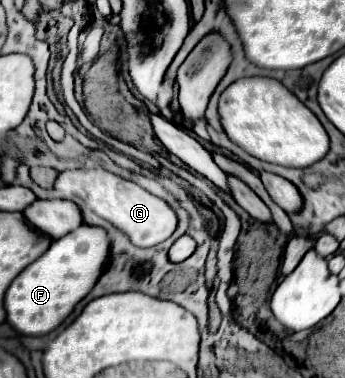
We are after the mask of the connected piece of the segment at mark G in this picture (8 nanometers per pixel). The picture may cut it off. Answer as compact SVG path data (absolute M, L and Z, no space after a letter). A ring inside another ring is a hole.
M81 169L79 173L63 171L63 173L59 173L59 177L55 181L55 191L59 191L59 193L77 191L77 195L79 195L75 199L77 203L87 205L95 215L99 215L101 219L105 219L113 227L117 227L121 233L125 233L135 247L155 247L161 241L165 241L167 237L171 237L171 233L177 227L177 217L165 201L157 199L155 195L147 193L139 185L125 181L105 169Z

